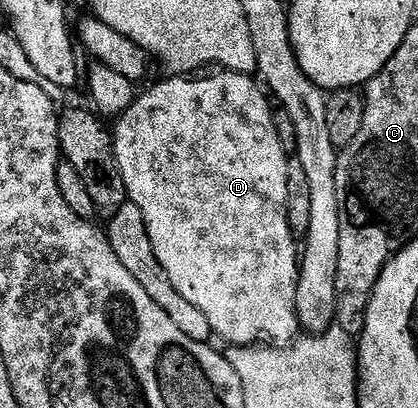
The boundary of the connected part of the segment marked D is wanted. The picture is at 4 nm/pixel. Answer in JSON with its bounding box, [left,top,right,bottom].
[111,69,299,347]

